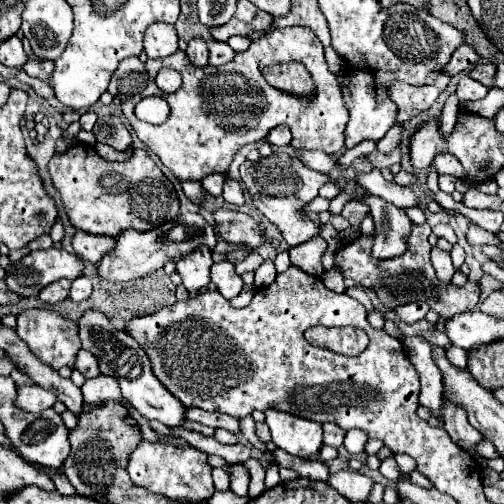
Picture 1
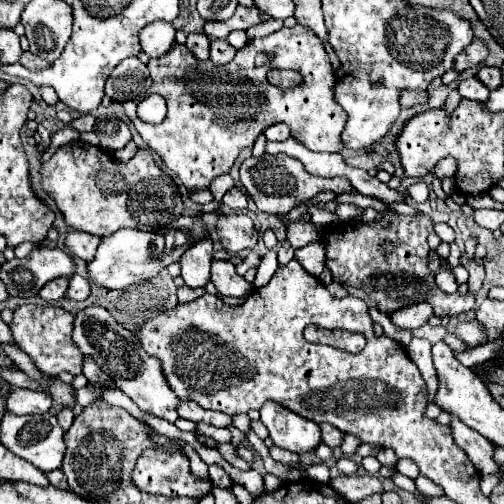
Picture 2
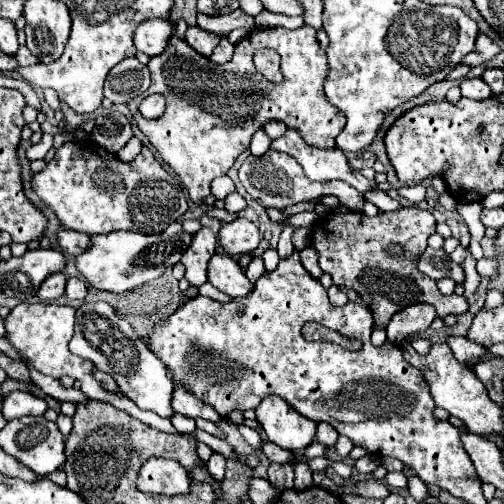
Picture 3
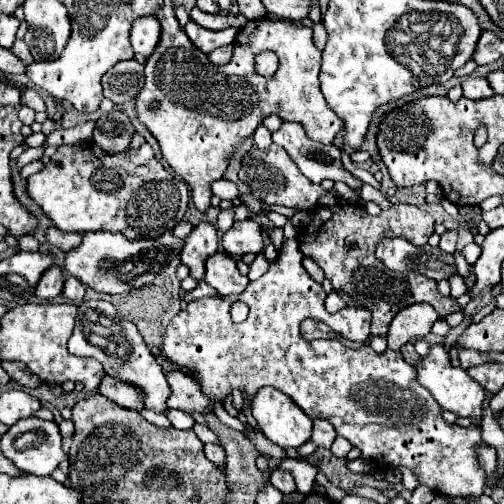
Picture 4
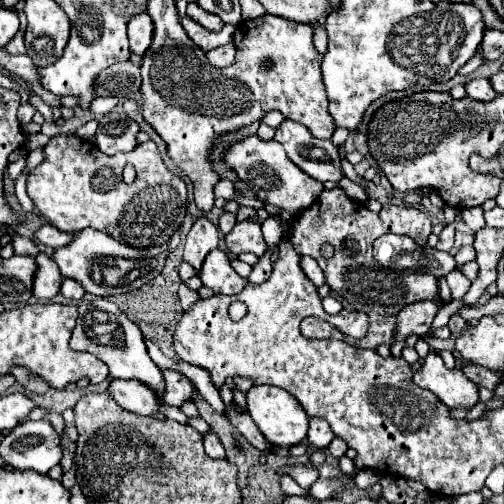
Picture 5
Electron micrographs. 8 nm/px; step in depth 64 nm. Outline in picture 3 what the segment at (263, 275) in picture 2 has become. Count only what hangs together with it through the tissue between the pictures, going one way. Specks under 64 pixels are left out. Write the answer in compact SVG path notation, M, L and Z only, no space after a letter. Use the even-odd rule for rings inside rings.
M276 249L266 250L262 255L262 259L265 266L265 273L275 270L280 261L280 257Z

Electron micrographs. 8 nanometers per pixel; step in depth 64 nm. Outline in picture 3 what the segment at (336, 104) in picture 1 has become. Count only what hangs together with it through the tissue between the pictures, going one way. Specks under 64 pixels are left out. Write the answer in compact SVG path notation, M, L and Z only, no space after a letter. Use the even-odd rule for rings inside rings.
M312 26L296 30L264 28L252 32L238 42L234 58L222 66L212 64L174 34L168 42L168 50L150 58L148 70L152 84L144 96L158 92L166 98L164 118L142 118L138 112L142 98L128 102L128 110L150 144L158 150L160 158L180 176L196 204L202 204L202 198L210 194L210 182L232 168L240 152L250 146L252 134L268 120L278 120L298 130L304 142L314 148L336 148L336 136L346 124L344 114L334 108L324 94L328 58L326 50L318 46ZM258 48L272 48L280 54L280 70L286 78L282 84L268 82L254 68L252 54Z

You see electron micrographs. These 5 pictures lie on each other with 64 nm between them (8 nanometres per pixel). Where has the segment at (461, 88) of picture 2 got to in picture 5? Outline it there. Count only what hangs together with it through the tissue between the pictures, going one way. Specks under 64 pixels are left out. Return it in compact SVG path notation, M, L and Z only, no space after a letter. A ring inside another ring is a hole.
M474 78L468 84L464 84L464 88L466 88L466 94L472 100L492 100L492 98L496 98L496 92L494 92L488 78Z

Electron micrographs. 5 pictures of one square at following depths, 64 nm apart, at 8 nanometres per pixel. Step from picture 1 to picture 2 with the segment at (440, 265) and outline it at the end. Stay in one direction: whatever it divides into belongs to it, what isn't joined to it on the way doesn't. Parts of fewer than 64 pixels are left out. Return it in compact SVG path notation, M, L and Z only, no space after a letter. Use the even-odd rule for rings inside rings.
M442 266L442 268L436 272L436 284L438 284L438 288L440 288L442 292L448 292L448 294L456 292L456 288L458 288L456 278L454 278L454 274L450 272L448 266Z

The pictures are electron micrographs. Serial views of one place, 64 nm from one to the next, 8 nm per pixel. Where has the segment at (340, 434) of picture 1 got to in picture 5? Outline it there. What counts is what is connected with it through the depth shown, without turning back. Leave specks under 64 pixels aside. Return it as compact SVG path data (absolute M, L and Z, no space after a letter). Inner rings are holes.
M310 418L310 432L306 440L318 448L326 448L334 440L334 432L326 420Z

